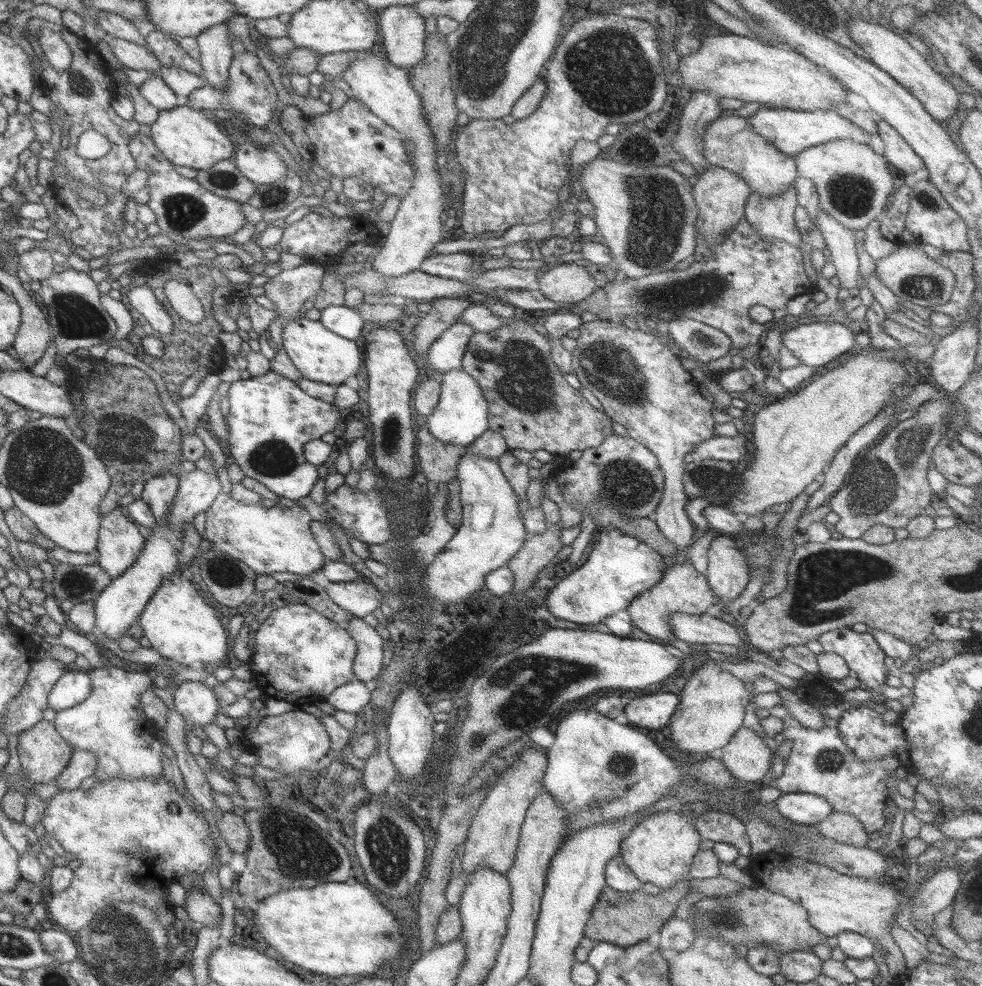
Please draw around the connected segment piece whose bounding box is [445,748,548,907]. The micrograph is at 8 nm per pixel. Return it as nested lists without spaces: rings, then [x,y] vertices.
[[[529,748],[524,751],[519,760],[516,760],[508,772],[500,774],[500,780],[496,780],[480,808],[472,819],[466,841],[464,842],[465,855],[462,862],[462,873],[451,875],[450,882],[445,888],[445,899],[449,906],[458,906],[460,896],[466,888],[468,878],[482,866],[488,866],[494,872],[506,874],[506,871],[512,867],[516,849],[518,849],[518,840],[522,821],[526,818],[526,811],[530,807],[534,797],[544,791],[542,779],[544,771],[547,769],[548,756],[544,749]]]

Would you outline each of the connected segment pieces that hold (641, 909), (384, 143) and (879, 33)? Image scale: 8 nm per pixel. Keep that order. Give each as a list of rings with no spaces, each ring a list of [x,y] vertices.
[[[690,879],[680,880],[670,888],[662,889],[657,895],[645,894],[642,890],[618,892],[605,887],[594,904],[590,920],[584,929],[584,936],[590,940],[608,942],[620,947],[630,947],[645,941],[650,934],[659,932],[664,923],[674,915],[678,902],[691,892]]]
[[[348,99],[338,108],[322,116],[312,117],[314,122],[306,130],[314,145],[313,160],[318,171],[326,172],[340,180],[358,177],[372,188],[380,188],[387,196],[406,196],[414,178],[414,167],[408,161],[404,138],[380,118],[377,118],[364,104]]]
[[[859,16],[848,22],[848,29],[856,45],[860,46],[860,49],[870,57],[871,62],[916,96],[934,120],[948,122],[961,109],[960,94],[956,92],[953,84],[932,69],[924,55],[914,49],[904,37],[900,37],[882,25],[871,24]]]

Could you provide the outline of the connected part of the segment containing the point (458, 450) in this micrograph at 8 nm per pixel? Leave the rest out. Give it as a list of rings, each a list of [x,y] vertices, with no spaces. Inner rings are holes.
[[[425,425],[418,430],[417,444],[416,456],[420,458],[422,474],[427,482],[434,482],[434,488],[446,486],[452,478],[457,478],[456,468],[464,456],[465,446],[442,444],[428,432]]]

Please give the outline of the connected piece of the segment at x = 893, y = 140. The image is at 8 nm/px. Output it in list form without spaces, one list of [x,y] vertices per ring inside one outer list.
[[[878,120],[876,125],[877,133],[886,147],[884,148],[883,158],[886,159],[886,162],[890,162],[892,166],[896,166],[897,173],[910,180],[911,174],[925,167],[923,160],[889,124]]]

